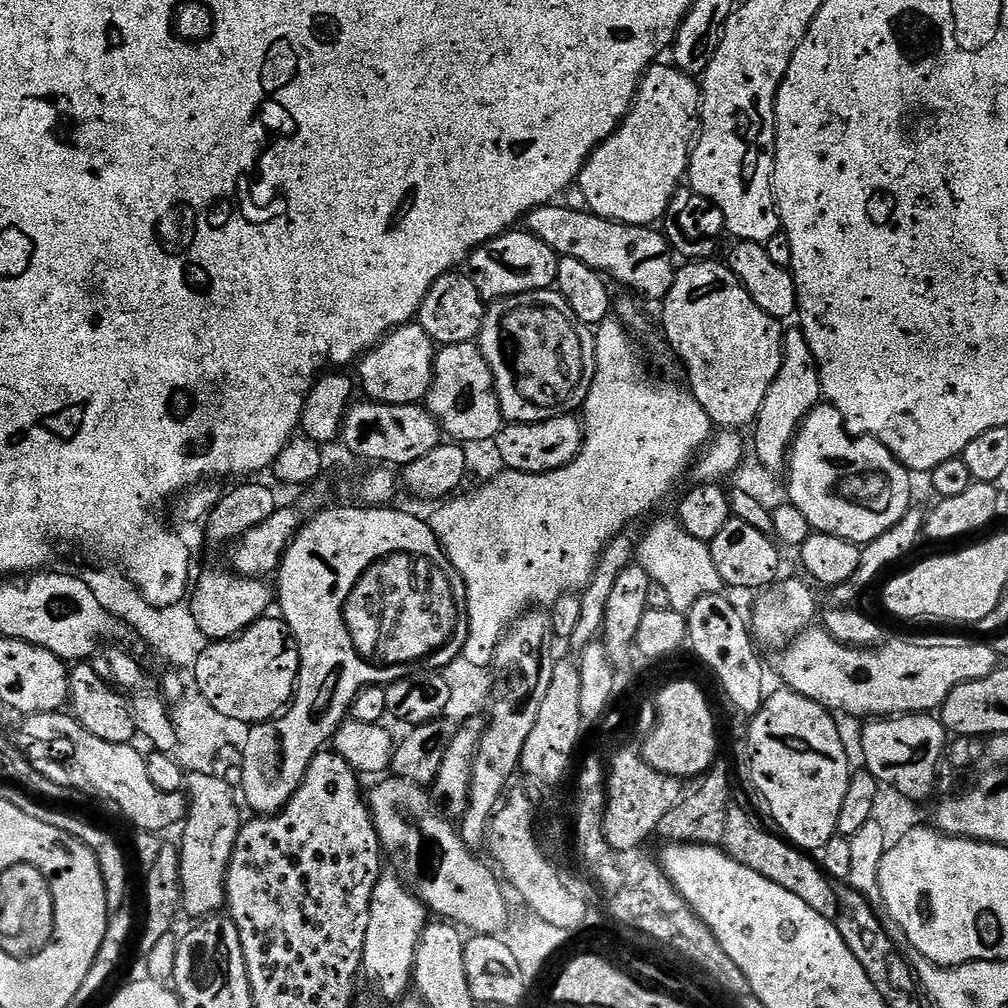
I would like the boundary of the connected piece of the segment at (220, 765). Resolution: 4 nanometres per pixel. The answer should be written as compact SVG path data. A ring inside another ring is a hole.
M185 694L174 704L171 713L176 731L176 752L185 773L227 777L231 768L232 771L239 769L246 750L246 738L250 738L249 725L238 722L238 718L218 714L218 710L198 694Z

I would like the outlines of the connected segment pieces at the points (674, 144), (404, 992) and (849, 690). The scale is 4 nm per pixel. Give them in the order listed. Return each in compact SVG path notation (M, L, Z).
M653 63L640 80L632 109L628 111L614 135L606 138L592 151L591 158L580 172L578 189L584 195L587 211L603 220L617 220L620 224L655 225L663 221L672 195L681 187L688 175L688 162L692 159L694 141L700 127L701 85L688 73L671 63Z
M381 875L370 898L370 926L366 926L363 975L372 979L374 987L384 1000L399 1002L409 995L412 967L416 961L416 947L430 913L416 893L406 887L399 875Z
M813 626L784 645L779 653L781 656L776 664L776 672L792 691L818 702L833 713L845 712L848 716L864 716L863 718L887 718L935 713L950 690L966 682L986 678L998 667L996 652L988 642L975 644L972 640L952 640L949 644L911 644L908 640L891 640L874 648L847 648L844 644L839 644L829 632Z

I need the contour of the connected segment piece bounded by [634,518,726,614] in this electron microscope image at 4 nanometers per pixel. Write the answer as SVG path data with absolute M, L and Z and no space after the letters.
M679 519L660 520L650 525L648 533L639 537L634 556L639 568L646 570L653 584L660 584L662 590L670 594L670 608L674 612L687 614L698 598L725 591L724 579L714 566L711 547L705 541L694 538L694 534L686 534Z

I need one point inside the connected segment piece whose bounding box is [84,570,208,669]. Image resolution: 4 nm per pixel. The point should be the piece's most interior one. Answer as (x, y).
(172, 632)

